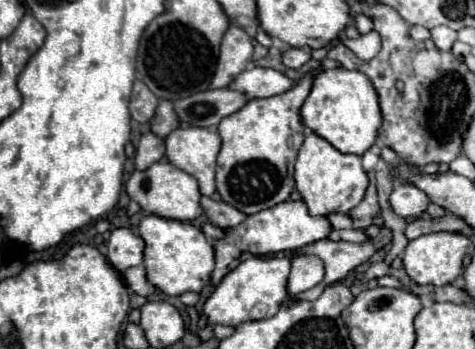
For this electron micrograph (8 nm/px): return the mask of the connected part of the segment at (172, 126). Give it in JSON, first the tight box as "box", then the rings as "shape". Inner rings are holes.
{"box":[150,100,180,138],"shape":[[[162,100],[160,106],[156,108],[156,114],[154,118],[150,120],[150,128],[160,136],[160,138],[166,138],[172,130],[176,130],[180,126],[180,120],[178,120],[178,114],[172,106],[172,102],[166,102]]]}

